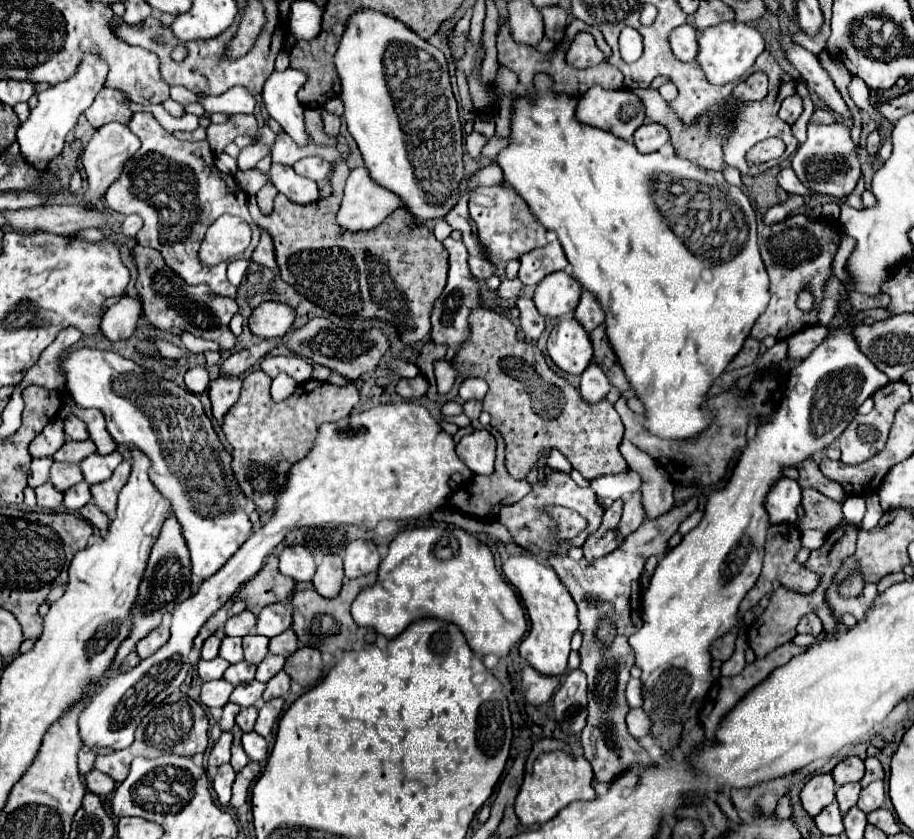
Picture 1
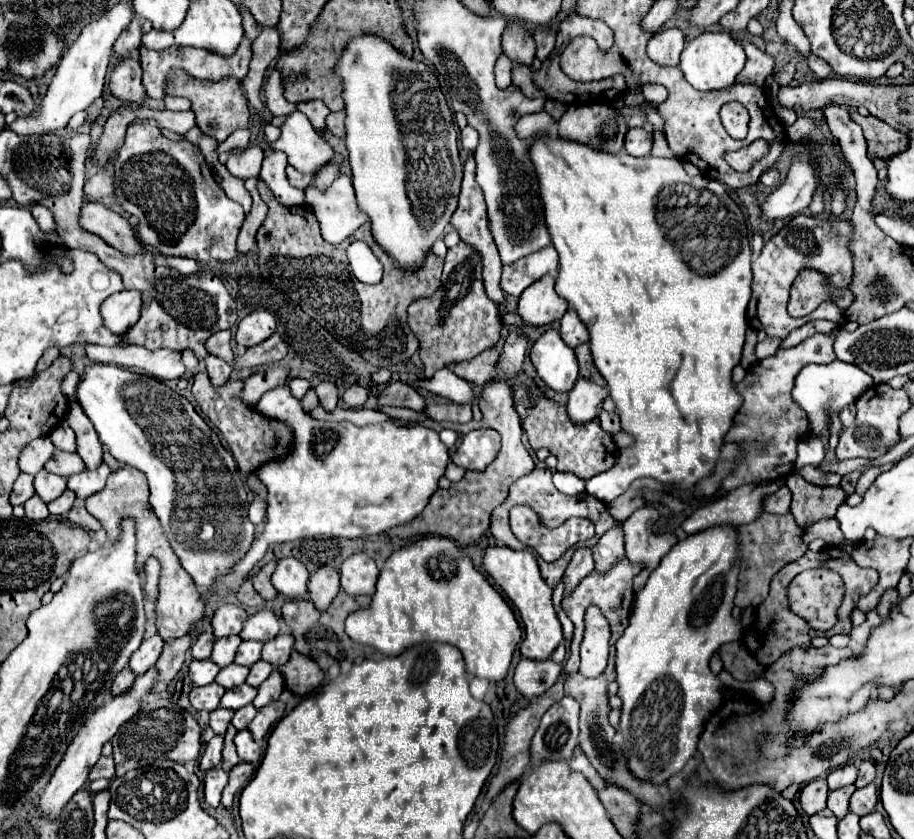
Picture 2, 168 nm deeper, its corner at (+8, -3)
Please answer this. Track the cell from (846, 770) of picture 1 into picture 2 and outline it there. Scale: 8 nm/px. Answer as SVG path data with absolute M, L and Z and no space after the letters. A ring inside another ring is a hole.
M845 764L845 766L835 768L835 770L827 776L827 782L829 782L829 788L831 788L831 790L837 790L837 788L843 788L843 786L853 784L855 778L857 778L857 768L855 768L853 764Z

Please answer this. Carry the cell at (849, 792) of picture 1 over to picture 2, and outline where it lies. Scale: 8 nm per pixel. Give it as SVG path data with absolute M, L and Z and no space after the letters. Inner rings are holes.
M843 786L839 790L829 792L829 800L827 800L827 808L841 820L847 812L849 812L849 798L855 792L855 786Z

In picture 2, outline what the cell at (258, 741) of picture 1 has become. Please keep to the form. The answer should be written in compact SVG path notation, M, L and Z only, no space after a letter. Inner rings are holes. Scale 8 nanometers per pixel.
M241 730L235 736L235 746L237 746L237 754L243 762L251 762L257 764L261 760L261 748L257 746L257 742L253 740L249 730Z

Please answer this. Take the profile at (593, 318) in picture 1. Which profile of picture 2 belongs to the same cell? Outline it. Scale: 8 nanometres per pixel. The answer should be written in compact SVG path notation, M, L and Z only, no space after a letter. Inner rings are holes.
M569 308L561 318L561 336L565 344L569 344L571 348L577 348L579 344L589 342L589 332L573 308Z

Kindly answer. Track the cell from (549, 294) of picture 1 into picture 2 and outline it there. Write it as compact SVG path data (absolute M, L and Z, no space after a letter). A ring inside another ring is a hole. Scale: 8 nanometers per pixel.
M543 276L523 290L523 296L517 302L517 314L533 326L545 326L567 312L567 300L561 298L553 290L555 280L551 276Z

